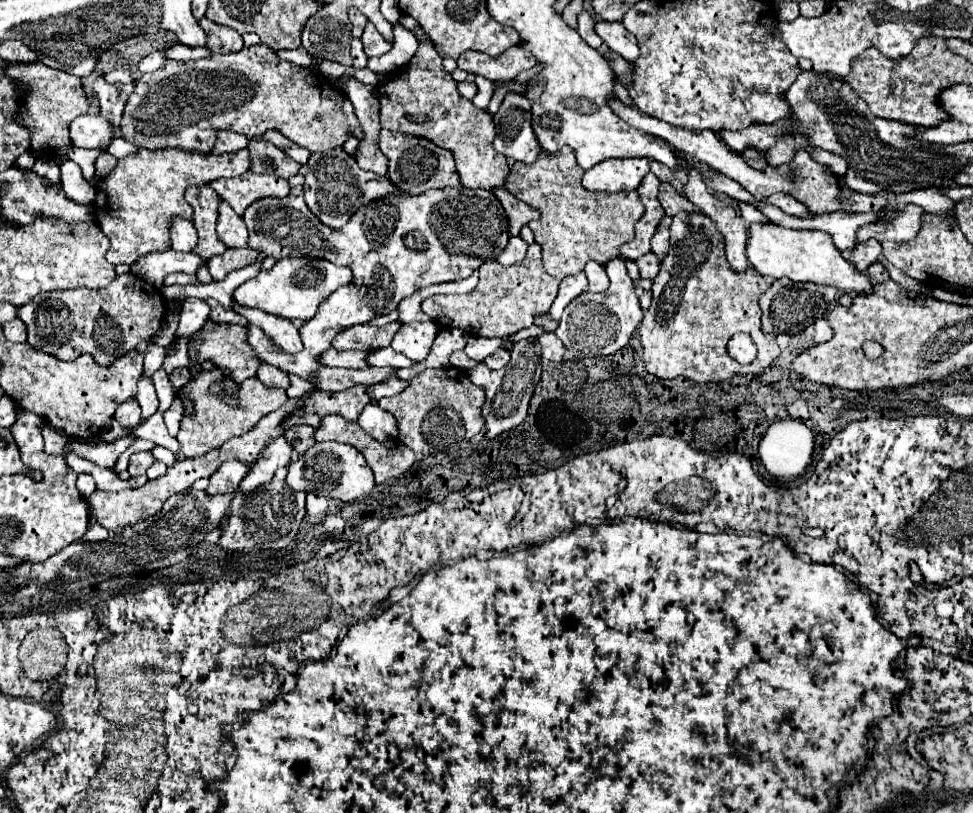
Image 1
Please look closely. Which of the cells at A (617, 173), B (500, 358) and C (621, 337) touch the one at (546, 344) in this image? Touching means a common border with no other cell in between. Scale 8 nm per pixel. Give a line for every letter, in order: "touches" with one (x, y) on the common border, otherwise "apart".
A: apart
B: apart
C: touches (559, 339)

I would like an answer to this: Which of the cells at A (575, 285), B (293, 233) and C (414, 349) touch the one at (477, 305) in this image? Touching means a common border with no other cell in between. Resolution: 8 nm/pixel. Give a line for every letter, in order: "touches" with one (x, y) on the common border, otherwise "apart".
A: touches (555, 297)
B: touches (487, 261)
C: touches (434, 323)

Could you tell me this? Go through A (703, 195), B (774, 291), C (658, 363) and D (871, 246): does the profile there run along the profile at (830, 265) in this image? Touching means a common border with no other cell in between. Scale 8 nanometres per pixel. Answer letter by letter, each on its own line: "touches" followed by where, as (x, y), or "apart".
A: touches (745, 253)
B: touches (797, 281)
C: touches (758, 273)
D: touches (852, 264)

